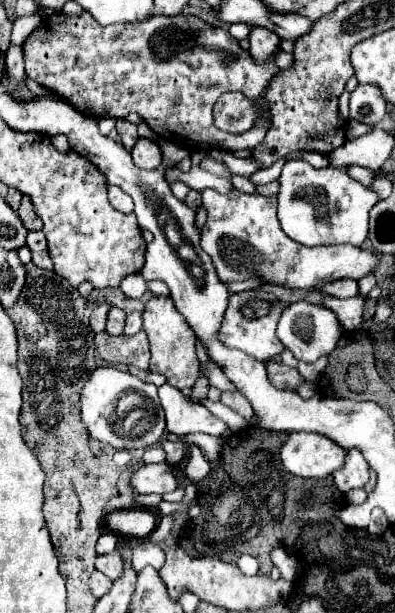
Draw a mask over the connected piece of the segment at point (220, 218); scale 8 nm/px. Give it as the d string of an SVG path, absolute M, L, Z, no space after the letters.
M233 188L229 194L217 194L215 190L203 190L203 208L207 210L207 222L201 228L201 246L203 250L213 258L213 264L217 268L217 274L221 282L241 282L247 280L255 274L263 276L265 282L271 284L285 284L289 288L321 288L329 282L341 280L341 278L353 278L359 280L367 274L373 274L379 266L379 256L371 250L363 250L351 244L341 244L341 246L317 246L317 248L307 248L295 240L291 240L281 228L279 228L279 218L275 212L275 200L277 196L257 196L257 194L245 194L237 188Z

